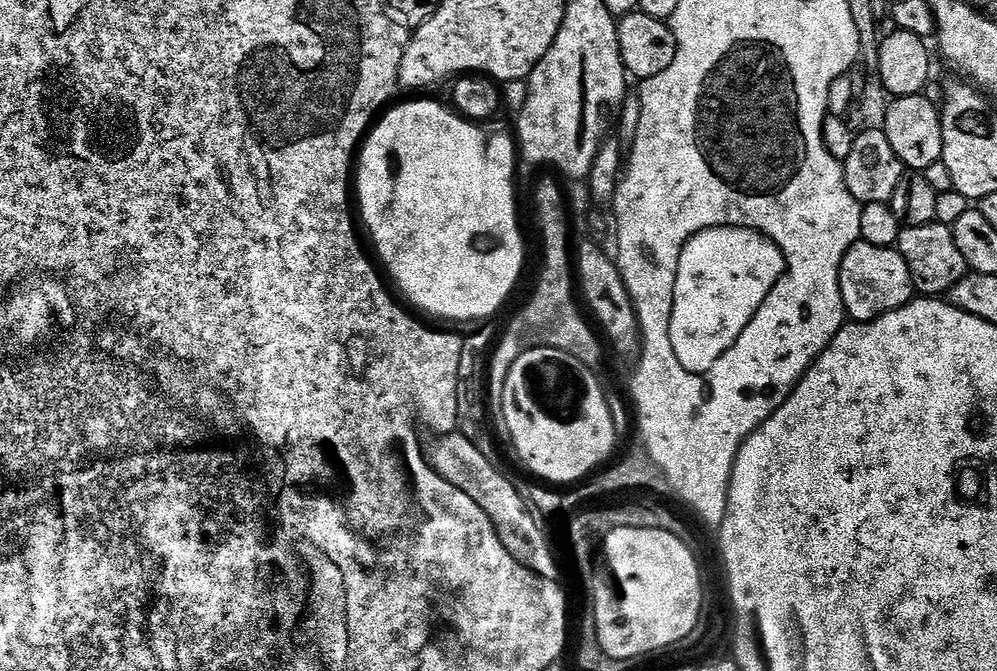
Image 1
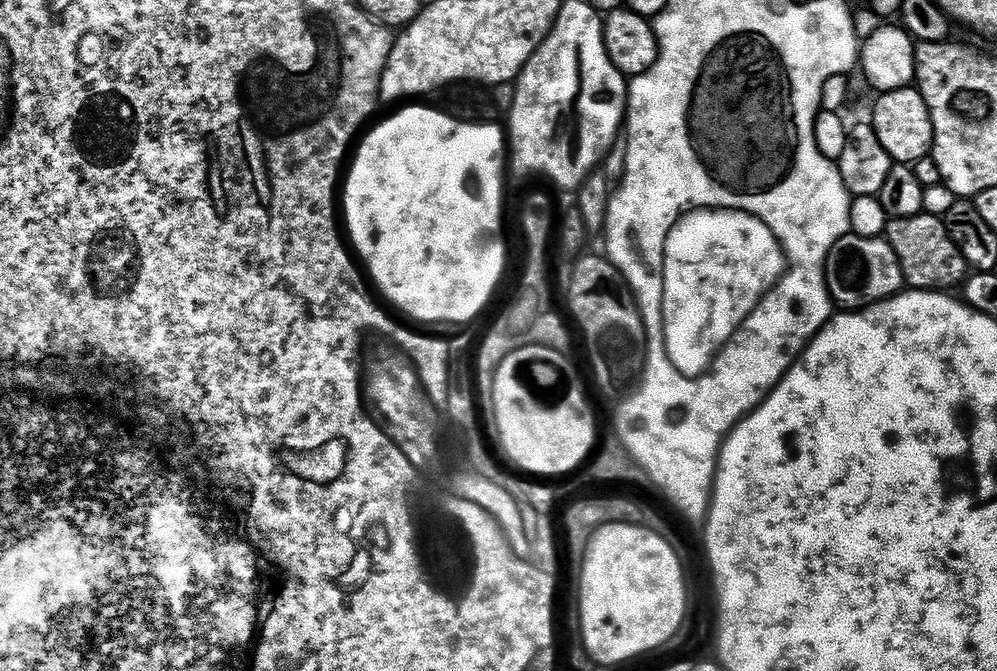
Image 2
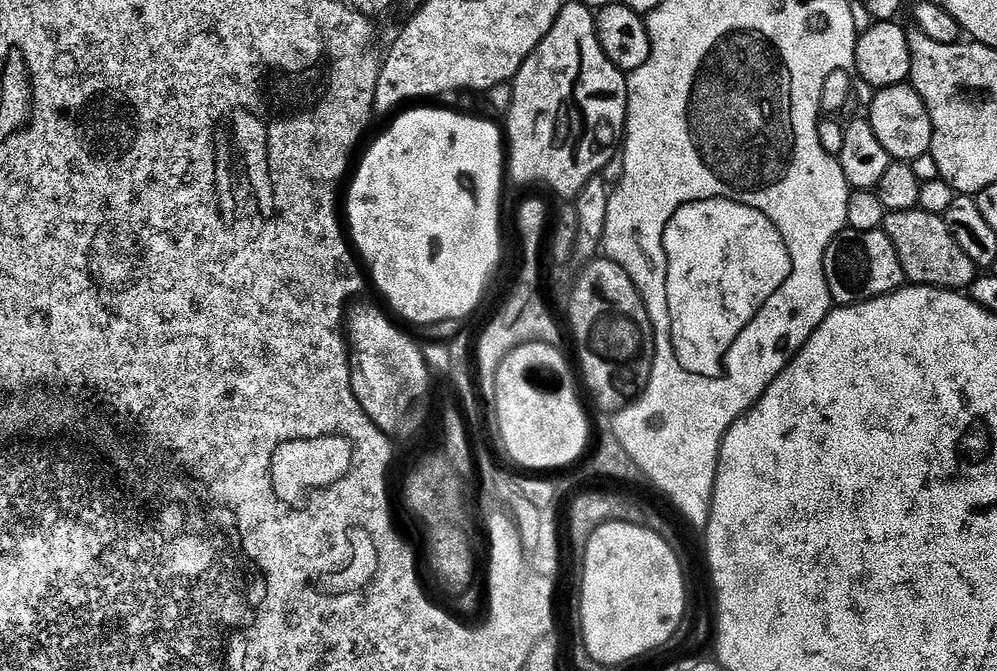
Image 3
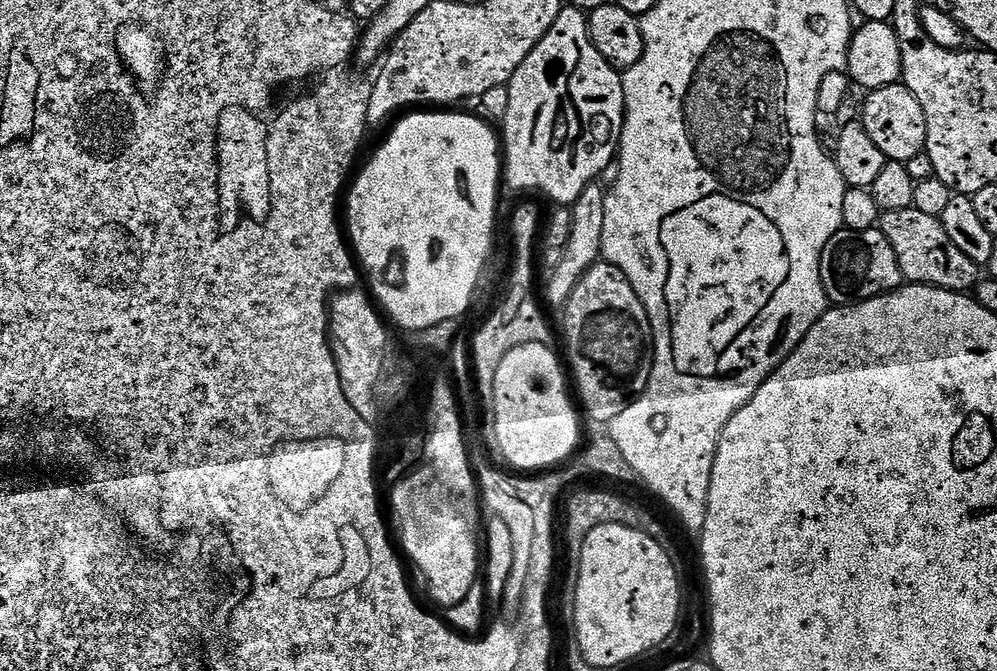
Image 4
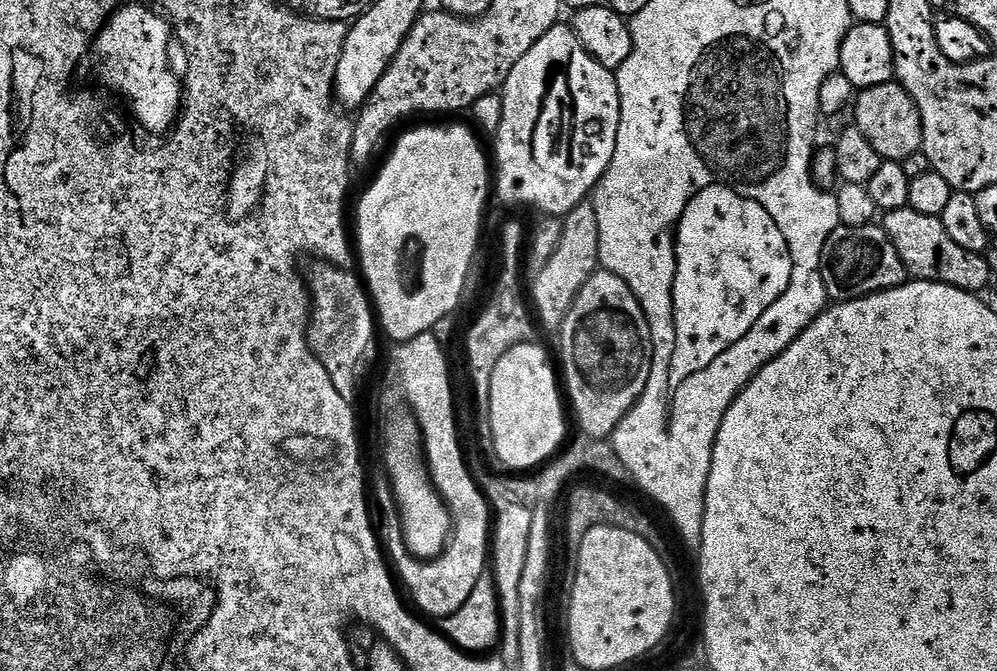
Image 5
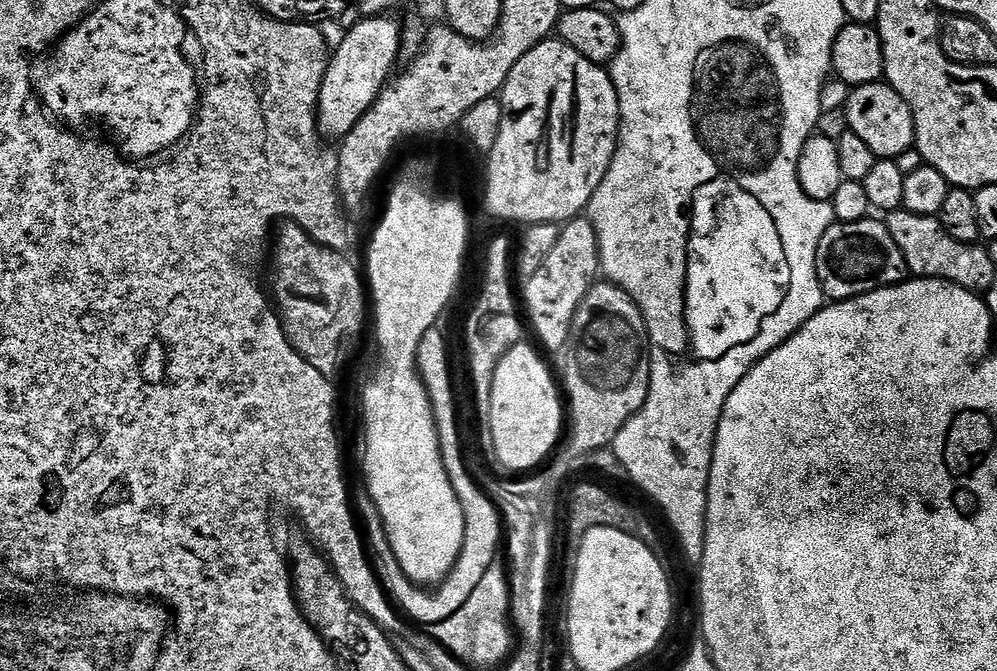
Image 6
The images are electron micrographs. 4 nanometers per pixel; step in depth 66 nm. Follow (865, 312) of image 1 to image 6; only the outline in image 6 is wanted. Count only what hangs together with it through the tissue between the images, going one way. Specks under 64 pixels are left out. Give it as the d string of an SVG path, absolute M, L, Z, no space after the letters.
M875 218L849 224L832 223L818 242L816 273L820 289L823 290L825 297L832 302L852 300L855 296L864 296L867 292L877 292L879 288L893 288L896 284L905 283L906 277L909 275L906 262L902 258L902 250L898 250L898 242L894 242L894 238L890 238L887 223L880 221L879 224Z

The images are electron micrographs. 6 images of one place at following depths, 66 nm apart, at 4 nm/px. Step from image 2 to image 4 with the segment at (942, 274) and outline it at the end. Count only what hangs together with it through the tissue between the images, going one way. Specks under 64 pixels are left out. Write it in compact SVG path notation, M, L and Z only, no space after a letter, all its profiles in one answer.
M915 206L906 210L890 210L881 215L878 227L890 246L894 246L898 266L908 284L927 284L934 288L944 288L948 292L968 294L980 283L981 265L975 264L967 254L958 250L958 246L954 246L939 216L922 214L922 210Z

